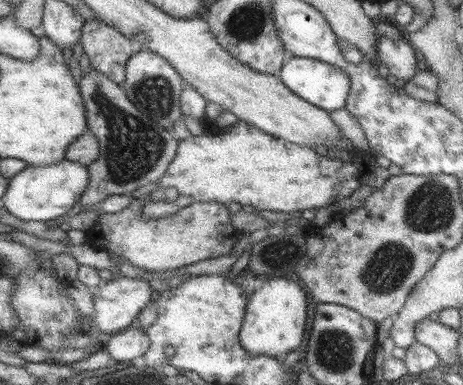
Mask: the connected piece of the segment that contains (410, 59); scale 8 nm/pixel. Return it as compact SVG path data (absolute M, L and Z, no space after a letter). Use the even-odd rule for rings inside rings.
M381 36L376 43L379 63L387 66L390 73L398 80L412 81L413 74L420 70L417 68L415 54L414 47L403 39L395 41L395 39Z

